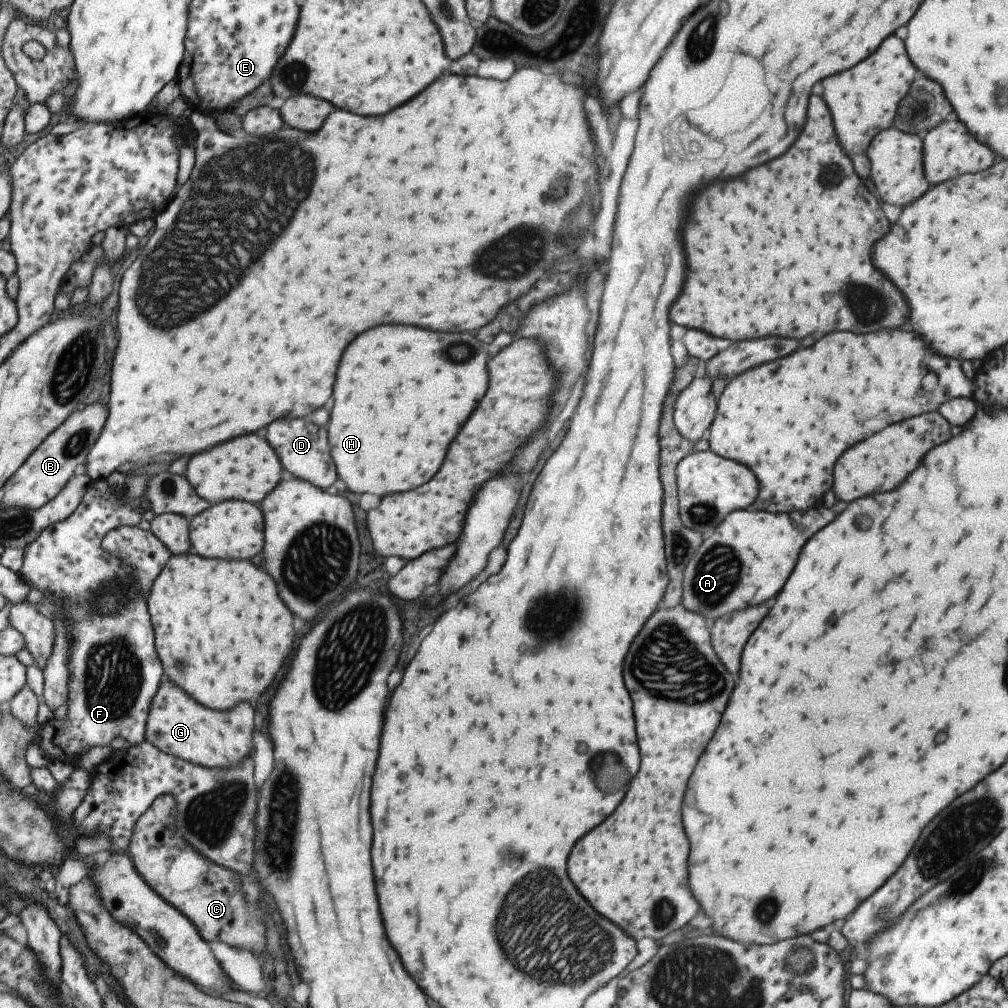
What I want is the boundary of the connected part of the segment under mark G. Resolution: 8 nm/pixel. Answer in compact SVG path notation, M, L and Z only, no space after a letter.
M165 678L159 682L149 704L145 720L144 740L159 748L161 752L177 756L185 762L205 766L205 768L231 768L241 764L243 758L253 750L251 736L255 732L253 708L243 702L229 712L215 712L193 702L185 692L171 686Z

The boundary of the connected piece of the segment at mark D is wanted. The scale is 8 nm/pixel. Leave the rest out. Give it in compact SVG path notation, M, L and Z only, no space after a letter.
M285 418L285 420L275 420L273 424L269 424L265 428L265 440L275 450L282 468L295 478L305 480L321 490L329 488L333 484L333 480L337 478L331 456L329 456L329 448L327 448L325 428L317 428L310 421L305 424L303 418L299 418L299 420Z

